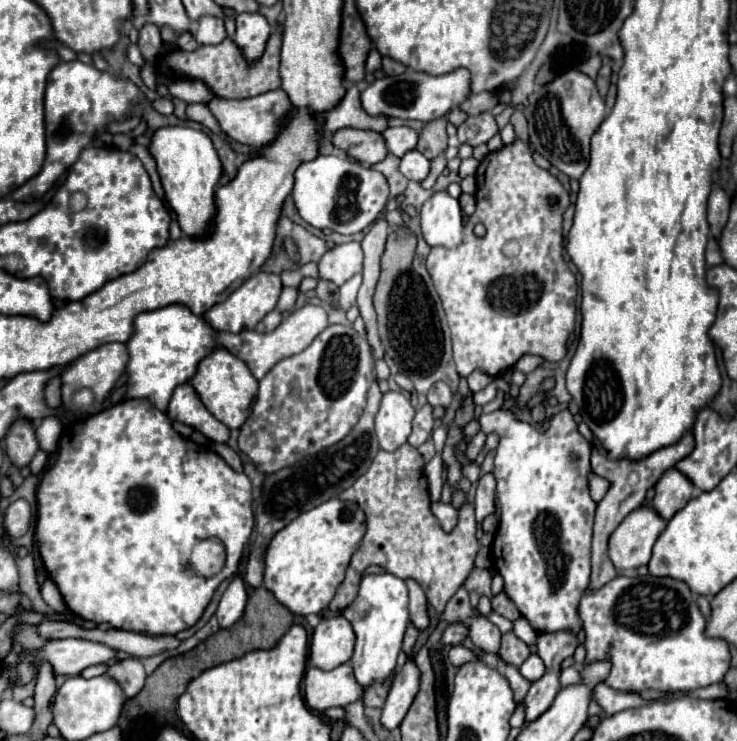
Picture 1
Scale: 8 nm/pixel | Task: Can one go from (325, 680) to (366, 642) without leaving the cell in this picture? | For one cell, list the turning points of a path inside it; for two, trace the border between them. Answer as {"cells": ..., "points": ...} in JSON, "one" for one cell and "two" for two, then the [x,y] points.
{"cells":"two","points":[[349,662],[351,664],[353,675],[355,676],[356,682],[359,683],[364,692]]}

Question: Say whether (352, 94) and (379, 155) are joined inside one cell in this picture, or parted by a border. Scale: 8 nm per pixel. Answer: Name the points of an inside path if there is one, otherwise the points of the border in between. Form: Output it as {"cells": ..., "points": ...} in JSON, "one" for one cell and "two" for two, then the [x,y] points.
{"cells":"two","points":[[330,134],[333,134],[335,131],[337,131],[337,129],[342,129],[345,127],[354,127],[355,129],[364,129],[381,132]]}

